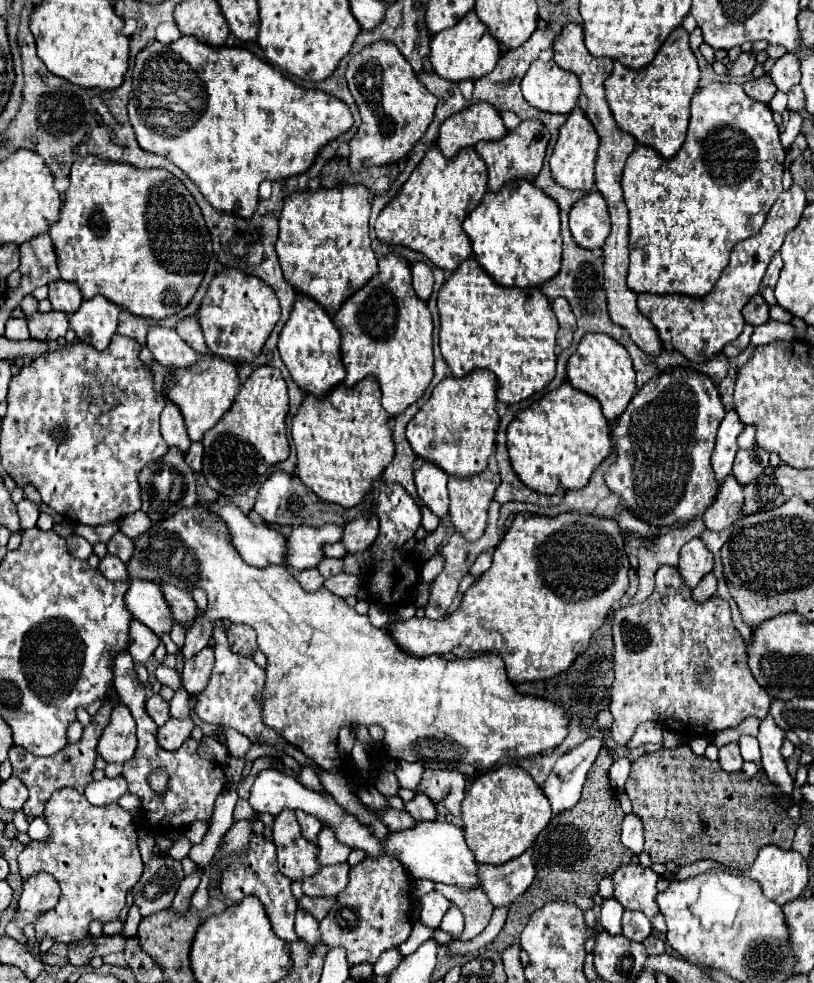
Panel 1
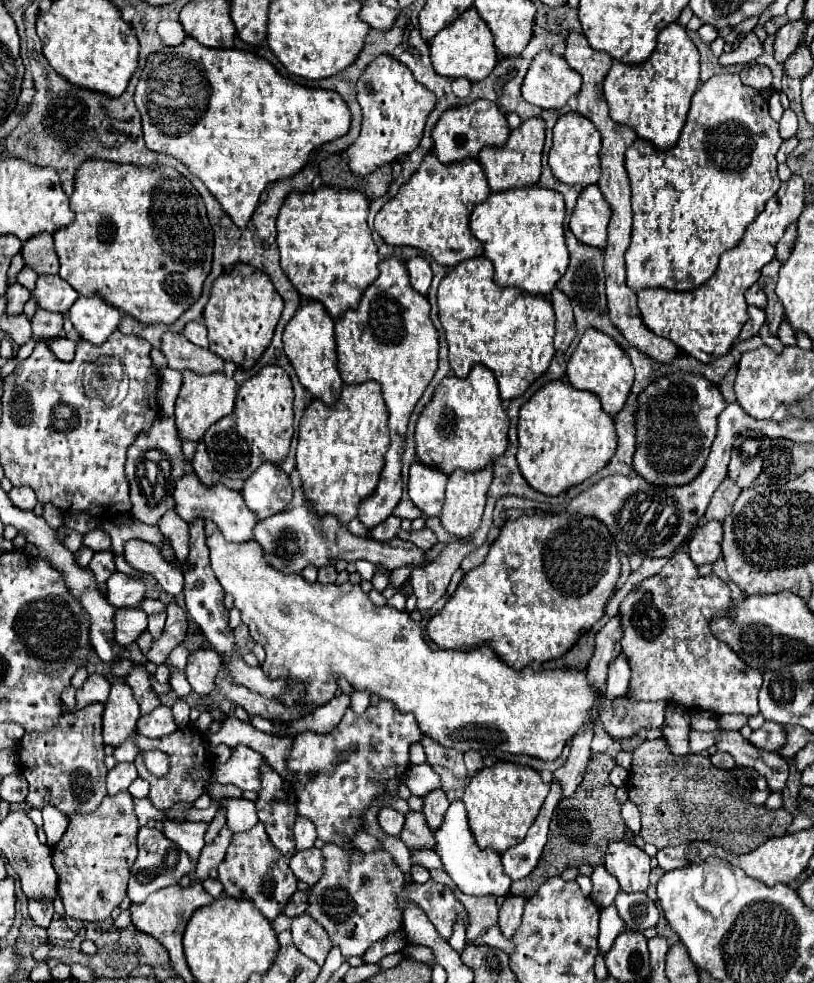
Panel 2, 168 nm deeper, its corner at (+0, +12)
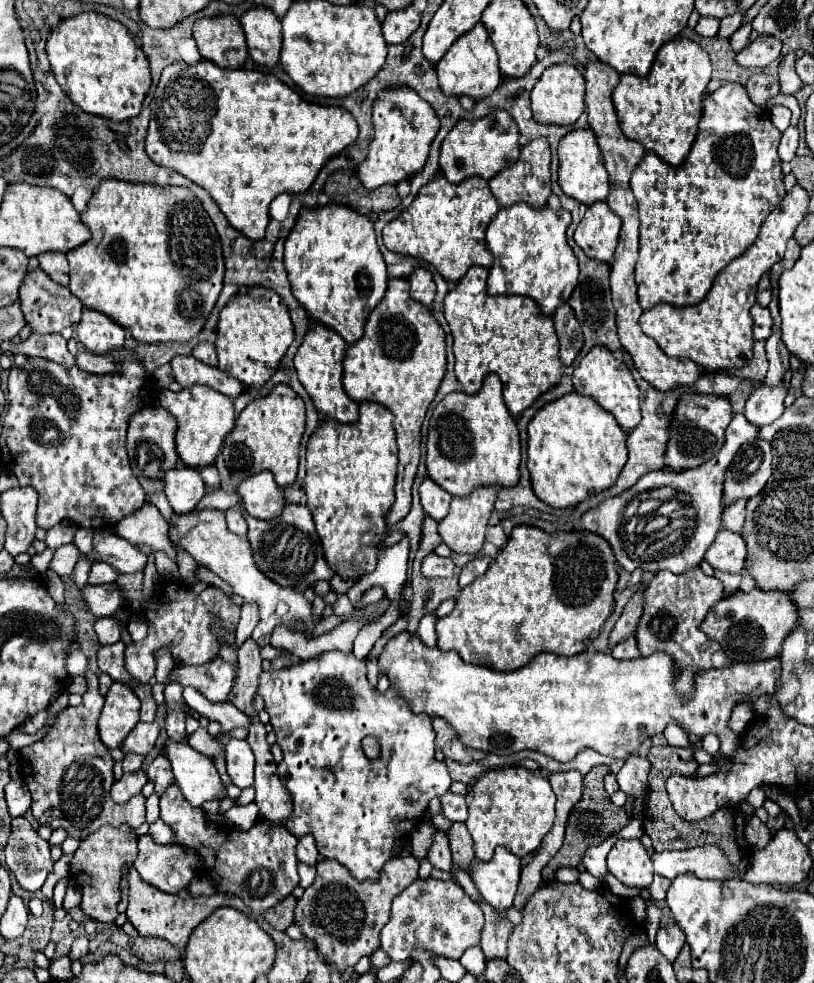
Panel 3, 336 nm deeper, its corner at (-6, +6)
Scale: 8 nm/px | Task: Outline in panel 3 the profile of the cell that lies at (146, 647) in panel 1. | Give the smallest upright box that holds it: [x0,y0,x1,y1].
[95,618,121,644]

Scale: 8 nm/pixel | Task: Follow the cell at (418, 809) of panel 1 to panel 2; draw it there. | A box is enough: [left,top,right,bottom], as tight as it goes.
[423,790,449,830]

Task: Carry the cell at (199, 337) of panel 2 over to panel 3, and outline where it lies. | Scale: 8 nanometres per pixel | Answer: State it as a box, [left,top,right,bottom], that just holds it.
[193,342,217,366]

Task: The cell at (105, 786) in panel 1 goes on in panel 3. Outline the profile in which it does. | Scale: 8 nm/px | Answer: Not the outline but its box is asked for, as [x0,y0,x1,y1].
[111,770,147,804]

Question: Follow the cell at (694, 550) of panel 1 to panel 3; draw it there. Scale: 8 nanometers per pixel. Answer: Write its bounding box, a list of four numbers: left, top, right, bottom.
[705,530,747,574]

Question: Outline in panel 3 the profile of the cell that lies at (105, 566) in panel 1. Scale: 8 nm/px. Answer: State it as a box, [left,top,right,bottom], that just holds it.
[87,562,119,584]

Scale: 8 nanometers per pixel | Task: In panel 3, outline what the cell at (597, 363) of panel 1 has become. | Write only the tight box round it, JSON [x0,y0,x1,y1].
[573,346,641,430]

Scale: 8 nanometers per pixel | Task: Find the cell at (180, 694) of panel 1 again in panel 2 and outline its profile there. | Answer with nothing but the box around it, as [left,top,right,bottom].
[173,698,189,728]

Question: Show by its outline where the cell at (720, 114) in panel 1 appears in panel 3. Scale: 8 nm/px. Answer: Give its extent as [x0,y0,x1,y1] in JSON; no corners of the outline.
[631,84,785,310]

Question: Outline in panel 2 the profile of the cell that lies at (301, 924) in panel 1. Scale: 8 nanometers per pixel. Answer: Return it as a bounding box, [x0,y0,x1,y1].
[291,914,331,964]

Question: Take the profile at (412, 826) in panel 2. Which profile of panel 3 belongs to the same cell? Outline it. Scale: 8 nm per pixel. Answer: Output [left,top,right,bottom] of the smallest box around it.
[427,832,451,872]

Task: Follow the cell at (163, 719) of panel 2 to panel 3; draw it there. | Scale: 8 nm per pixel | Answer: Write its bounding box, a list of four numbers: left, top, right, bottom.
[121,722,159,756]

